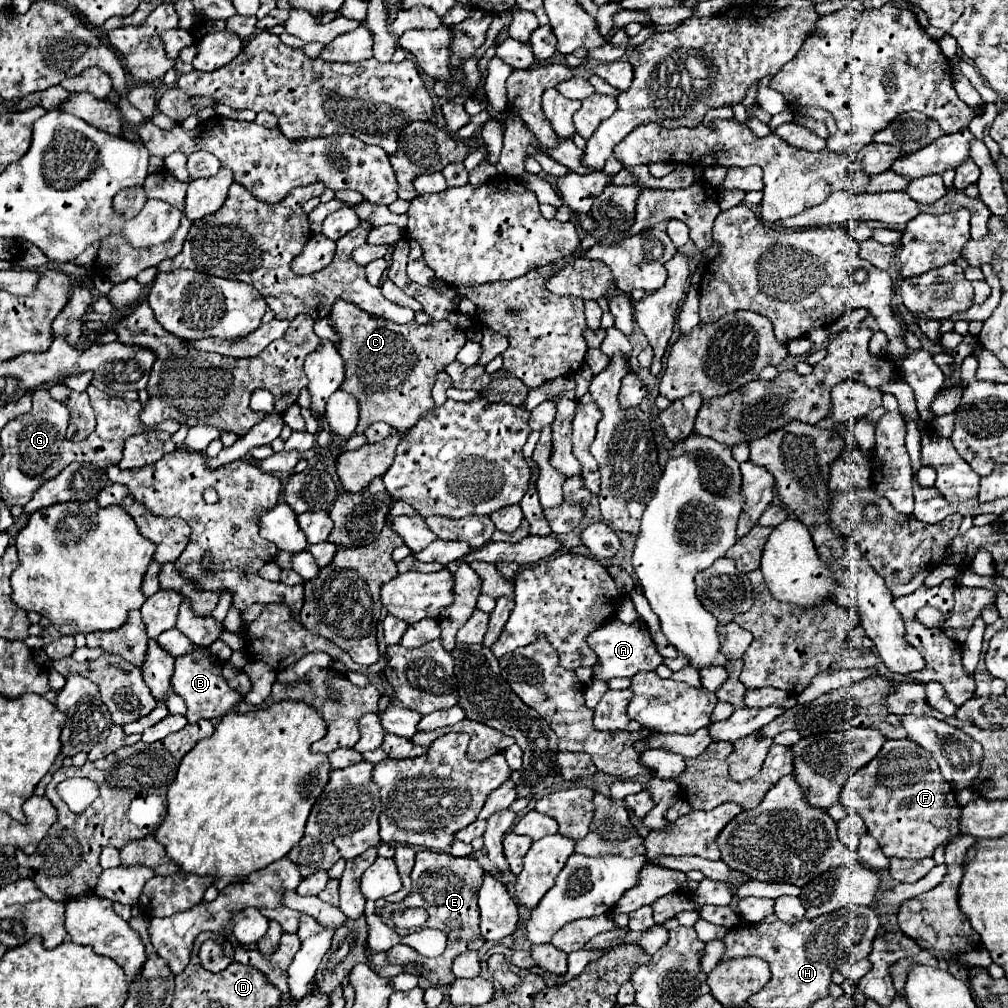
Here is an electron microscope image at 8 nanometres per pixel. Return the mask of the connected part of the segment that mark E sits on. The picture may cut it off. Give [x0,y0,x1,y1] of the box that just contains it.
[381,849,485,985]

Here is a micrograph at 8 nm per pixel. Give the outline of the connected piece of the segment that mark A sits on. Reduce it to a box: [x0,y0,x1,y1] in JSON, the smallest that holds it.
[587,619,663,681]

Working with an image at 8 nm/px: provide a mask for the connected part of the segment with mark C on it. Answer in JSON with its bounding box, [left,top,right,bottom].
[329,301,467,433]

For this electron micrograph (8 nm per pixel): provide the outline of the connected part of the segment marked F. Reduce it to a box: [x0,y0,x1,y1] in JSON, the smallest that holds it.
[841,739,961,859]

